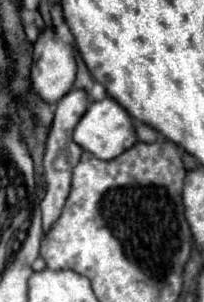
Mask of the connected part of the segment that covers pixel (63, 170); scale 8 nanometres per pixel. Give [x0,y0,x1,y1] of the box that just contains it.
[41,90,87,232]

